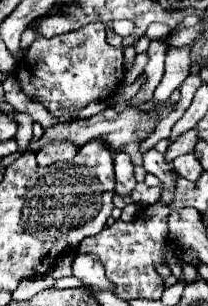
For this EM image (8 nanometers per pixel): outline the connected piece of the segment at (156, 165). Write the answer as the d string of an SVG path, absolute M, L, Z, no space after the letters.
M155 147L149 149L149 151L145 151L143 153L143 167L145 167L145 171L149 171L149 173L153 173L153 175L159 177L159 181L163 183L161 199L169 201L169 197L173 197L173 179L175 179L175 175L173 175L171 165L165 163L163 153L159 153Z

